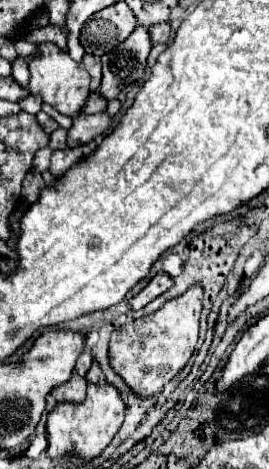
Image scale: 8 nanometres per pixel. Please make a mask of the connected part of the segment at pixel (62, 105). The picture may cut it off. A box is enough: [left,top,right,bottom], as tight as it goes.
[28,42,90,116]

